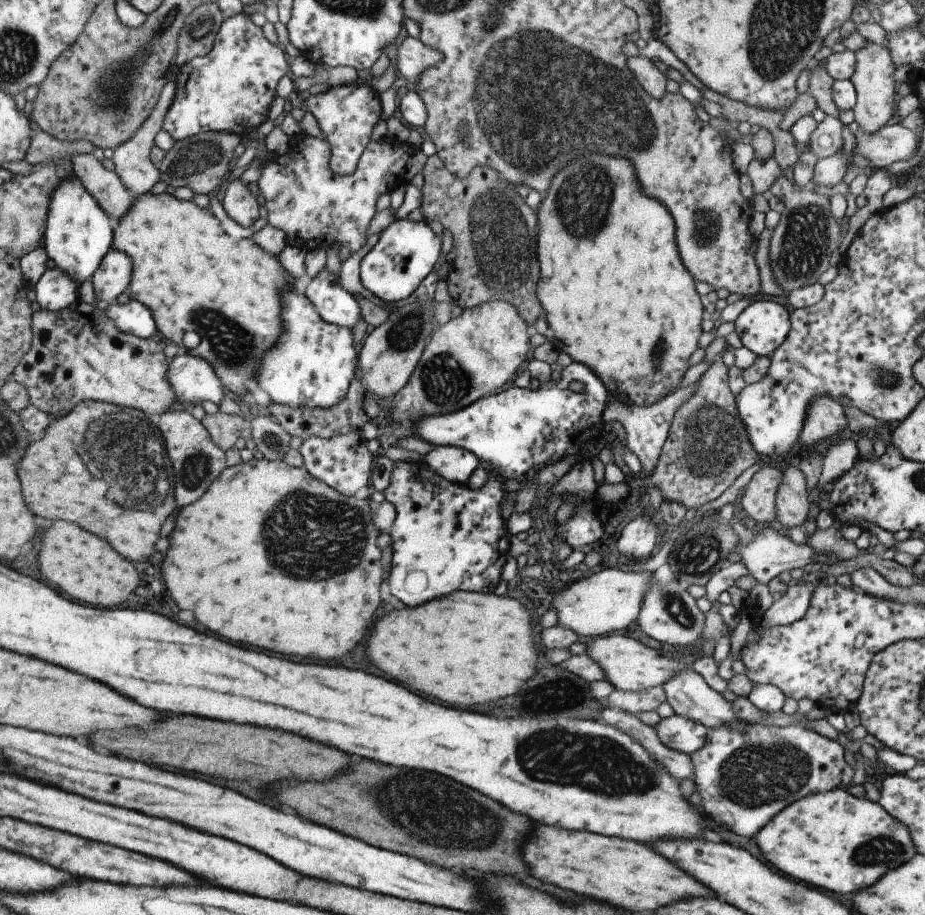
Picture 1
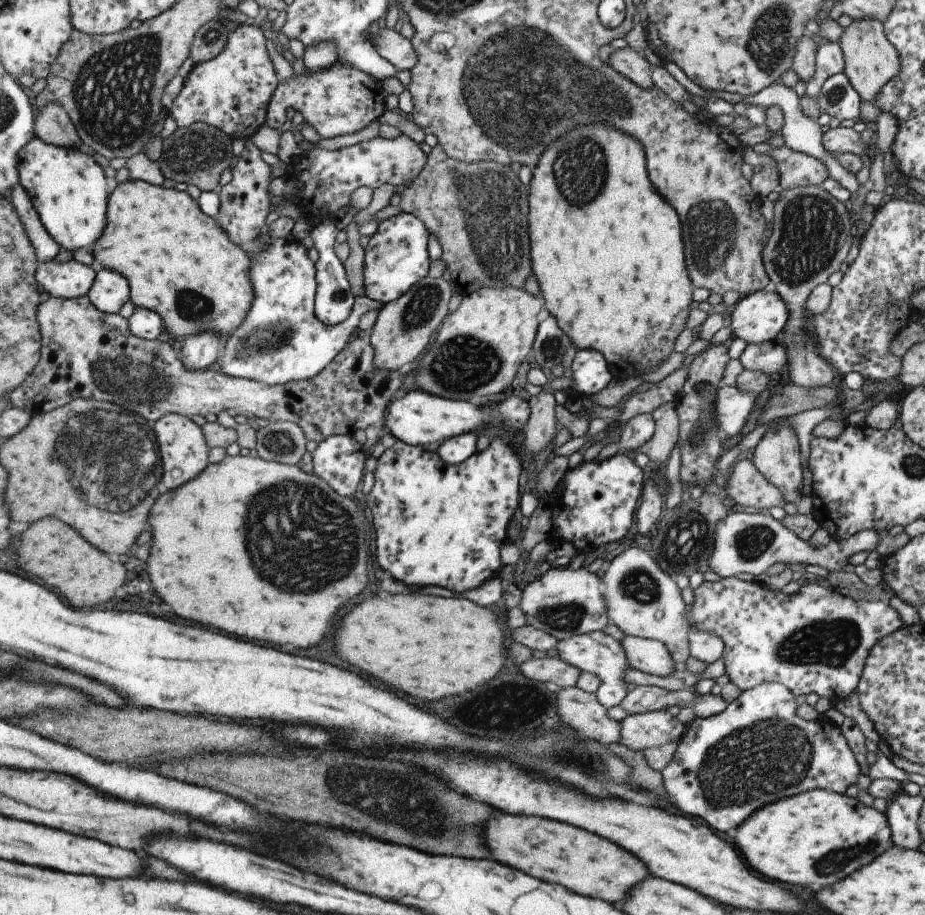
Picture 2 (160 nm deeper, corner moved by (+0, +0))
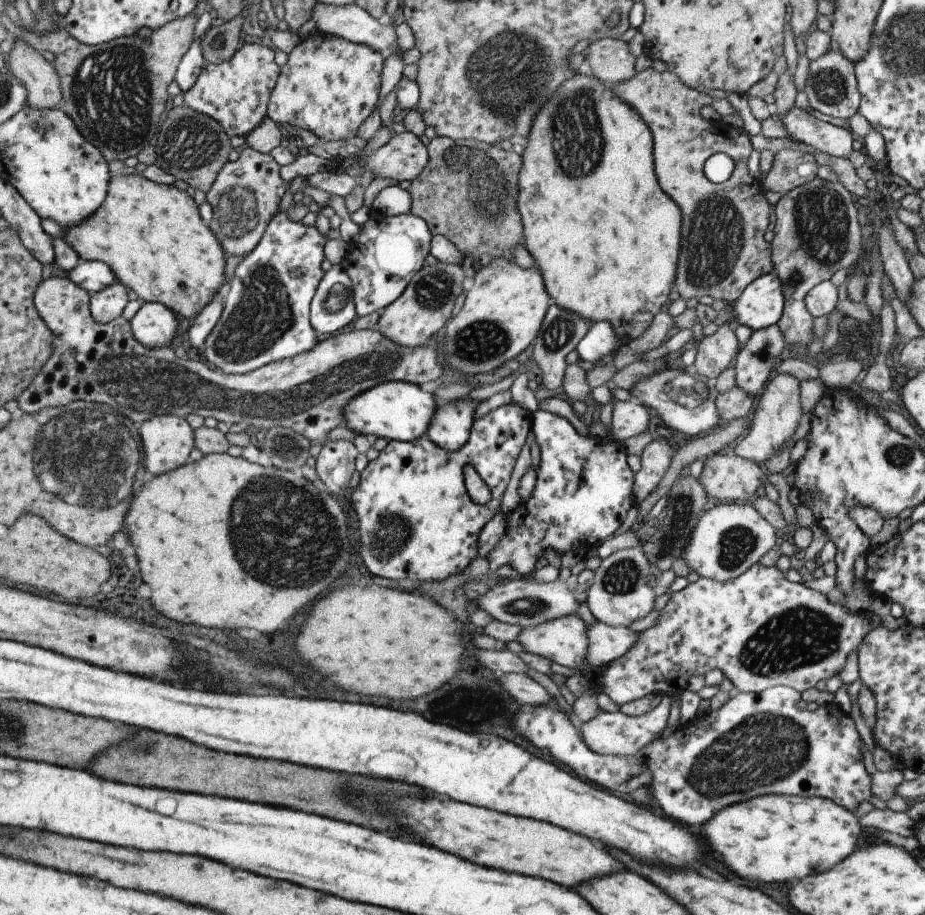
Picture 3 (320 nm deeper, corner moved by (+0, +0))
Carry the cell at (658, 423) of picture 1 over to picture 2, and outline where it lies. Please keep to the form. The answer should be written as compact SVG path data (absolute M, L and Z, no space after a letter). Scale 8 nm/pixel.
M641 413L628 418L622 426L619 441L602 448L595 461L600 462L617 452L626 452L630 455L631 451L651 438L653 431L654 422L650 413Z

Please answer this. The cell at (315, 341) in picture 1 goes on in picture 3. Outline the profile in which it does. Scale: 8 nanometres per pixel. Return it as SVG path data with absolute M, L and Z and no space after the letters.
M277 211L269 219L259 242L235 266L222 296L221 314L200 347L208 366L215 366L224 373L246 373L305 352L318 343L318 335L311 328L308 314L310 300L323 276L323 247L331 235L336 233L330 229L325 236L317 231L315 225L306 226L300 221L289 220L283 211Z

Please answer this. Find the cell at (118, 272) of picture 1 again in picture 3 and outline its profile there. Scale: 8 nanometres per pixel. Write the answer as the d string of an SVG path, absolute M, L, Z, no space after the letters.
M115 283L96 293L89 294L88 307L91 318L105 324L120 316L131 296L121 283Z

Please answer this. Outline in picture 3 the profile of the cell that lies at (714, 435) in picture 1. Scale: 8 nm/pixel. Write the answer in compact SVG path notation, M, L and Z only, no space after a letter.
M722 321L718 323L717 330L711 335L703 336L695 348L693 370L704 377L715 379L722 370L733 363L740 347L734 332Z

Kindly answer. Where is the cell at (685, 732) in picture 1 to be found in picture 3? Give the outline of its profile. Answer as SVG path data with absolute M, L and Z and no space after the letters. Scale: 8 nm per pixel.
M663 695L659 704L648 713L638 717L630 717L619 711L606 713L599 712L588 721L580 722L578 731L580 732L583 744L598 755L629 756L642 749L651 739L659 737L665 728L670 704L676 704L677 700Z

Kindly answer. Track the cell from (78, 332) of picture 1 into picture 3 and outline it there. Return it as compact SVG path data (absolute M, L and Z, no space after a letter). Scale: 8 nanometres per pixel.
M65 275L42 278L36 286L34 307L52 332L52 354L35 376L33 384L17 398L19 413L36 413L47 407L68 405L71 401L87 401L114 408L134 424L161 413L173 413L184 418L193 413L203 418L213 417L226 425L243 423L248 429L250 424L257 424L259 433L260 428L285 427L311 442L323 443L329 430L341 426L340 410L356 394L385 381L405 381L429 388L445 368L443 363L437 362L437 347L431 341L418 347L400 345L373 328L347 330L343 334L327 337L305 352L246 373L224 373L221 369L208 368L199 360L178 359L167 347L148 349L141 346L131 334L128 320L121 316L105 324L94 321L88 300L89 293Z

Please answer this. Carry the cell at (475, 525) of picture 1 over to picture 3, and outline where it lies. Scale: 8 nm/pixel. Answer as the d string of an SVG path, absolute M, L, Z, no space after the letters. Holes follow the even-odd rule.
M515 403L502 404L494 410L487 412L485 415L474 418L472 420L472 427L466 436L466 441L454 451L446 451L440 446L437 446L425 433L408 441L388 440L385 447L379 451L378 456L373 461L368 462L368 465L360 472L359 483L353 488L353 492L351 492L349 496L351 508L353 512L355 512L358 520L357 536L359 536L359 558L361 558L365 568L377 578L391 578L391 580L395 580L395 582L399 580L413 580L413 582L423 582L423 580L427 580L427 582L431 582L431 580L443 580L449 575L461 574L460 570L465 568L467 563L477 554L476 542L481 527L488 520L491 520L491 517L499 511L499 502L505 490L505 486L507 486L509 476L511 476L513 464L515 464L515 459L519 456L519 450L521 450L521 446L525 443L525 436L527 436L527 432L530 430L531 416L532 413L519 407ZM466 464L472 466L477 476L487 485L490 492L490 500L483 505L473 504L465 493L462 466Z

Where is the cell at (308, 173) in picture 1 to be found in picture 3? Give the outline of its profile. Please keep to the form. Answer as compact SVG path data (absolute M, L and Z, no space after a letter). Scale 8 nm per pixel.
M400 131L394 136L389 137L383 146L380 146L374 151L363 148L357 156L357 161L351 164L350 168L345 174L357 178L358 175L364 170L370 170L372 172L372 179L375 175L380 175L387 178L392 178L398 183L401 180L407 180L409 182L418 172L421 172L422 166L427 162L428 154L426 146L421 144L418 136L413 135L410 131Z

